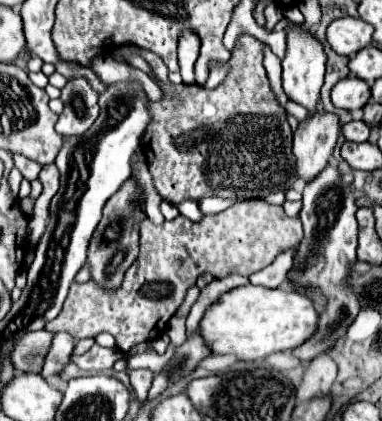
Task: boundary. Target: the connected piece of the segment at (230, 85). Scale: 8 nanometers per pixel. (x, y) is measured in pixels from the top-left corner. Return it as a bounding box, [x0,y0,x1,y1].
[142,35,296,205]

